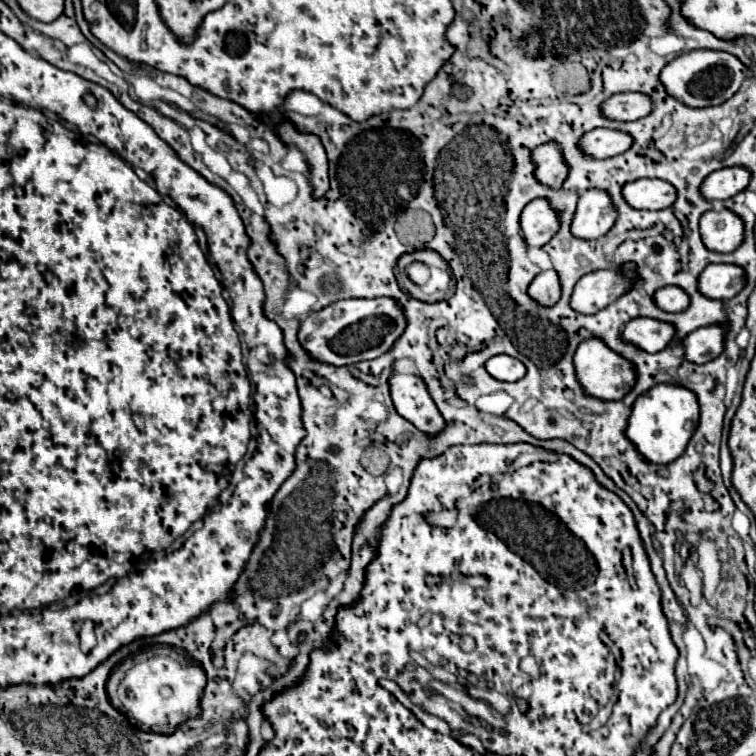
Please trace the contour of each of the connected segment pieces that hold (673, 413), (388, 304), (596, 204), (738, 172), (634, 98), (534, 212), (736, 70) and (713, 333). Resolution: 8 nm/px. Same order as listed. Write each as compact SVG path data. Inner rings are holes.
M658 384L636 398L624 434L636 446L638 454L646 462L670 464L684 452L692 432L698 426L698 418L700 418L698 402L690 390L684 390L682 386Z
M392 298L374 300L338 300L300 322L298 342L322 364L348 366L362 360L378 358L388 352L396 338L404 332L404 316Z
M586 190L576 206L570 232L580 240L596 240L604 236L616 222L616 208L602 190Z
M744 168L716 170L704 178L700 192L708 202L728 200L728 198L736 196L738 192L746 190L748 182L750 182L750 174Z
M622 92L606 98L600 106L602 116L610 120L620 120L620 122L630 122L644 118L652 112L652 102L644 98L644 94L632 94L632 92Z
M532 200L520 214L520 228L526 248L544 246L560 228L558 214L550 208L548 200Z
M692 50L664 66L664 70L660 72L660 84L664 86L666 94L676 98L678 102L690 108L704 108L718 106L726 102L730 96L734 96L746 80L746 74L748 68L732 54L716 50Z
M704 326L682 340L684 358L694 364L706 364L724 350L724 330L720 326Z

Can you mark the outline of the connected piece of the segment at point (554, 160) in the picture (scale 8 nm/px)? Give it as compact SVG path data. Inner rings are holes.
M552 144L538 146L532 152L532 164L534 164L534 176L540 184L554 190L562 188L562 182L568 176L568 168L564 166L562 154L556 146Z

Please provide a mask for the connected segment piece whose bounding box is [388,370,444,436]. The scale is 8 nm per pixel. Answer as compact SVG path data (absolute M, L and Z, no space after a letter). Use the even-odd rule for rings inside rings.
M394 370L388 378L388 384L394 408L402 418L410 420L416 428L420 428L428 436L440 434L440 422L444 422L444 418L440 416L420 376L400 374Z

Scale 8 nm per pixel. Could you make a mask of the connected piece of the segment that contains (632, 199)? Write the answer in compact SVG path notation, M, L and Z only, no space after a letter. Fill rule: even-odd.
M634 180L622 186L624 200L636 210L662 210L672 206L676 200L676 190L664 180Z

